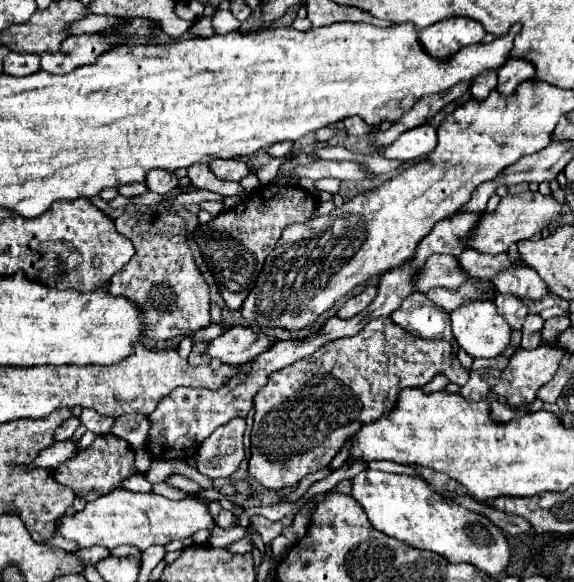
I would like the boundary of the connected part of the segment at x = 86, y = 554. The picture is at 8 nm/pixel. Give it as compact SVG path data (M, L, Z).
M90 547L90 549L82 549L82 551L76 551L76 555L82 559L82 563L86 565L86 563L98 563L100 559L104 559L104 557L108 557L110 555L110 551L108 549L104 549L104 547Z

